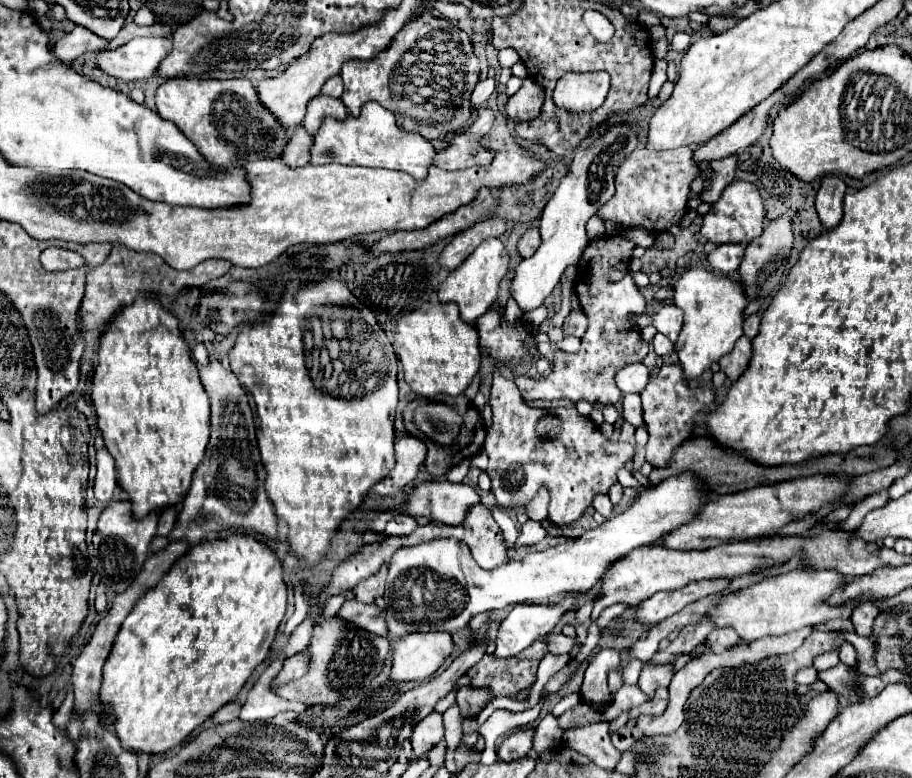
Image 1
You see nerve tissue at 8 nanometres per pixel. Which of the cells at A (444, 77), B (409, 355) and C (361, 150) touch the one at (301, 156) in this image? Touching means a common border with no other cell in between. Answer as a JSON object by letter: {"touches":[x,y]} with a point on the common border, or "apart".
{"A":{"touches":[307,131]},"B":"apart","C":{"touches":[309,150]}}

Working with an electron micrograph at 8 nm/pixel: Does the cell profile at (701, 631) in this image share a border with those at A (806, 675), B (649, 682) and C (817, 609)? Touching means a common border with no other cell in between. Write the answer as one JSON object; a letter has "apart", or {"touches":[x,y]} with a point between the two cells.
{"A":"apart","B":{"touches":[660,663]},"C":{"touches":[711,619]}}

